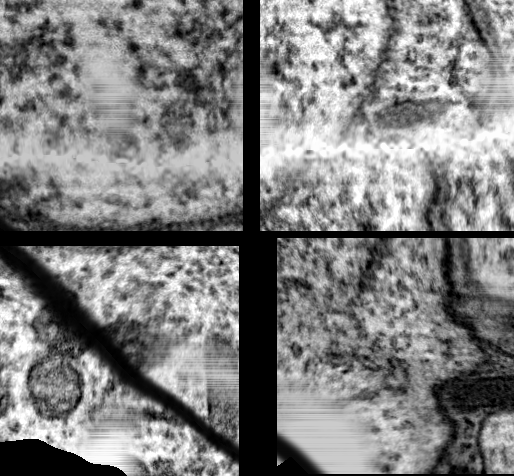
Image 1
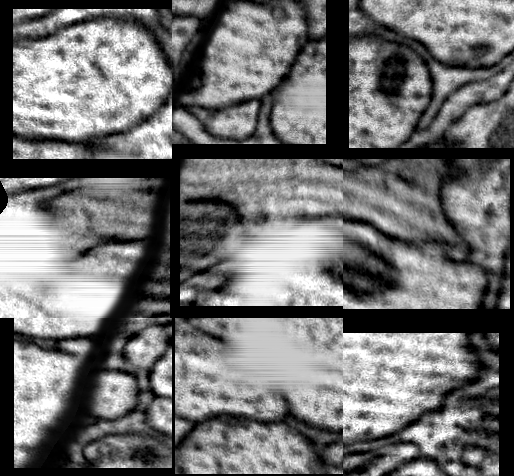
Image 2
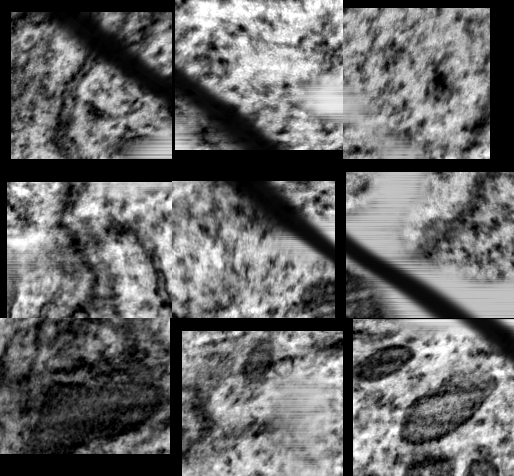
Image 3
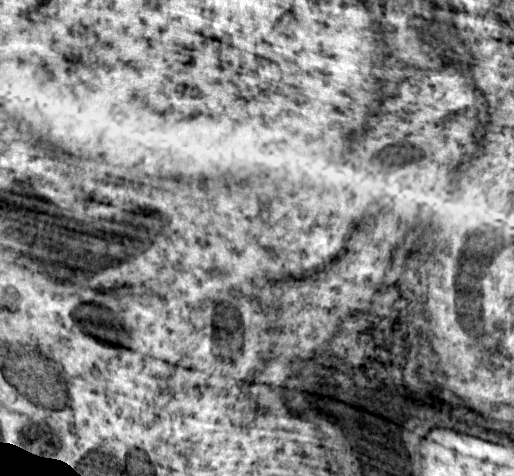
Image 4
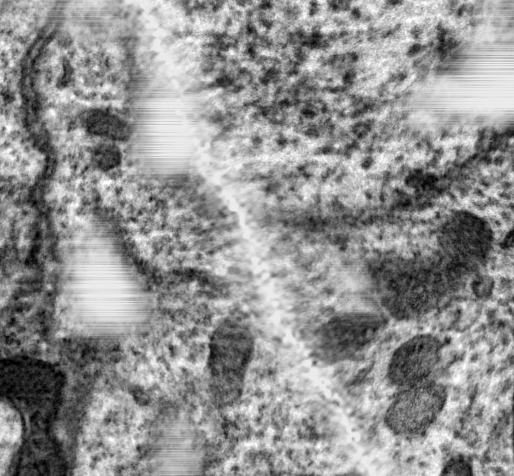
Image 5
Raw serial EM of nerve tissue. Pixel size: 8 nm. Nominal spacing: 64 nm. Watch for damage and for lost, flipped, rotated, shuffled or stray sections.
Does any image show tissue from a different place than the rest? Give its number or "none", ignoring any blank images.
2

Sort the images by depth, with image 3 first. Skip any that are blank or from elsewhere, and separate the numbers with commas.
3, 4, 5, 1

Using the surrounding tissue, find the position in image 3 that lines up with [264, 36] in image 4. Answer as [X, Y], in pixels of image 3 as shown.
[235, 84]

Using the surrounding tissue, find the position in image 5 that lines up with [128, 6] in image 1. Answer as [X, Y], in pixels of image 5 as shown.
[364, 17]

